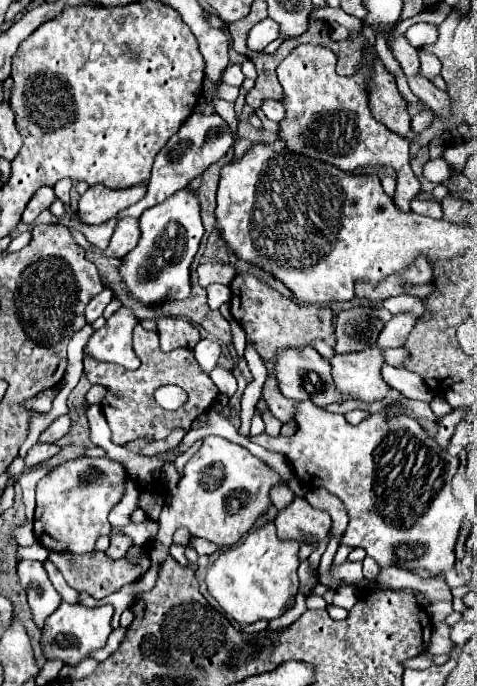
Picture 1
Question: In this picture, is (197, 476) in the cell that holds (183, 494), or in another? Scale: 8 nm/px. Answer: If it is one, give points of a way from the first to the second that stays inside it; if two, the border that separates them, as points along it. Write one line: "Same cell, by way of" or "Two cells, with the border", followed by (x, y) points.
Same cell, by way of (189, 484)

